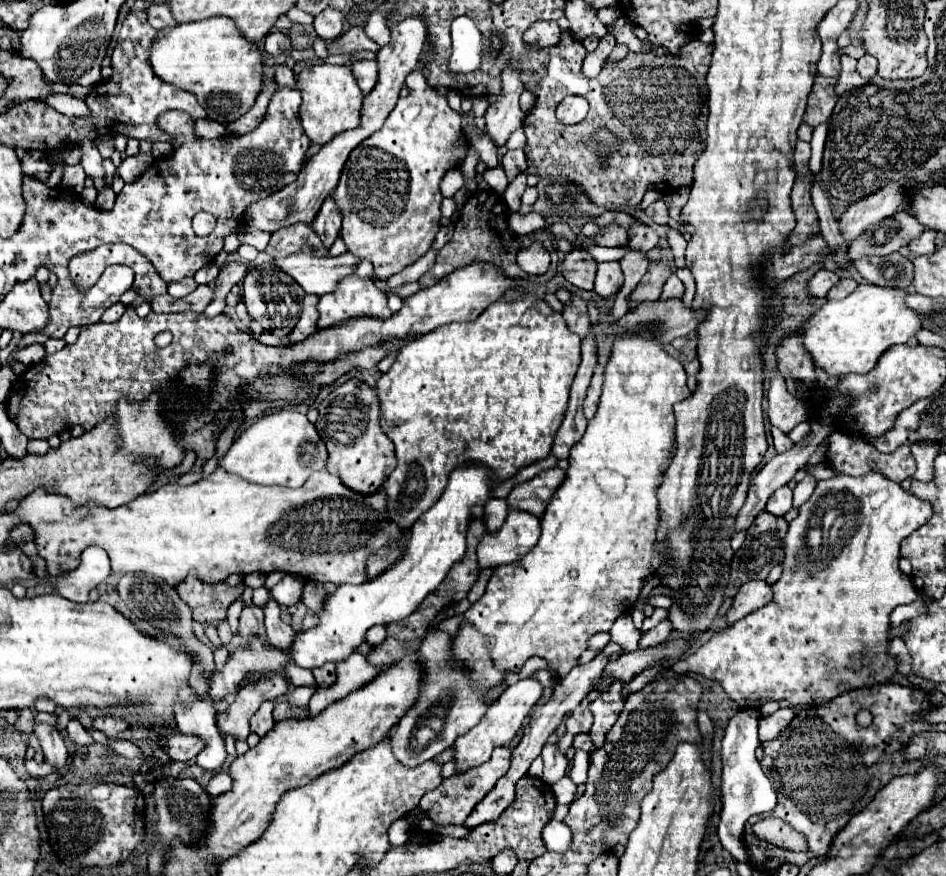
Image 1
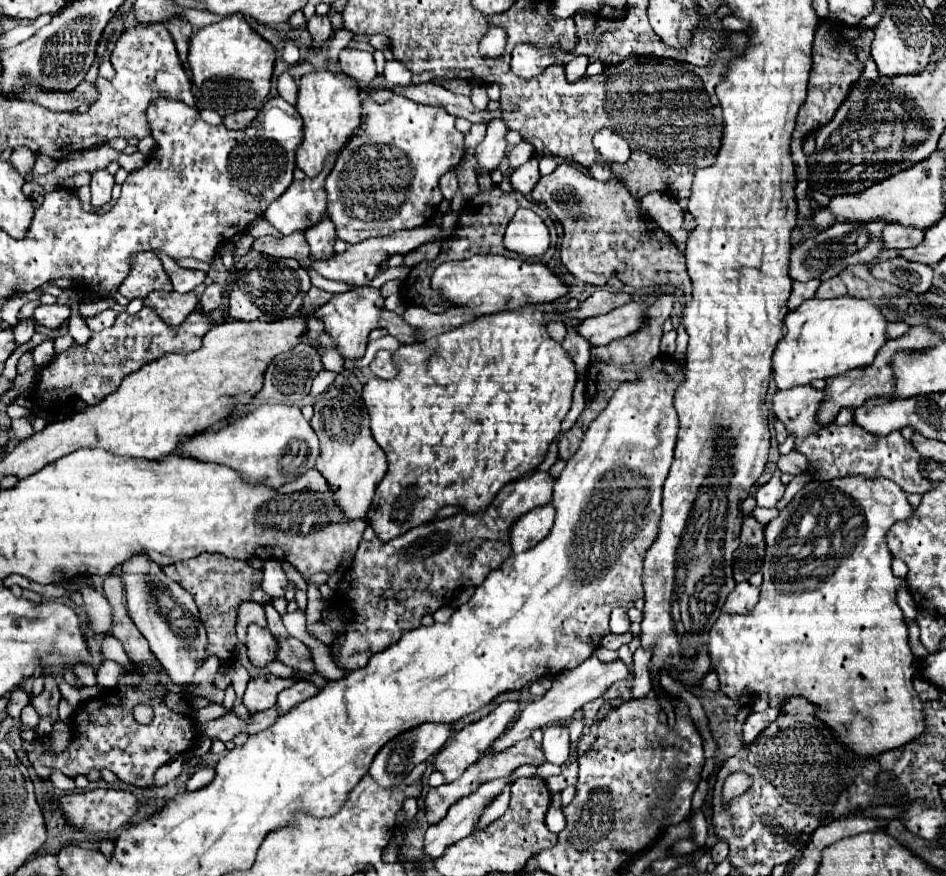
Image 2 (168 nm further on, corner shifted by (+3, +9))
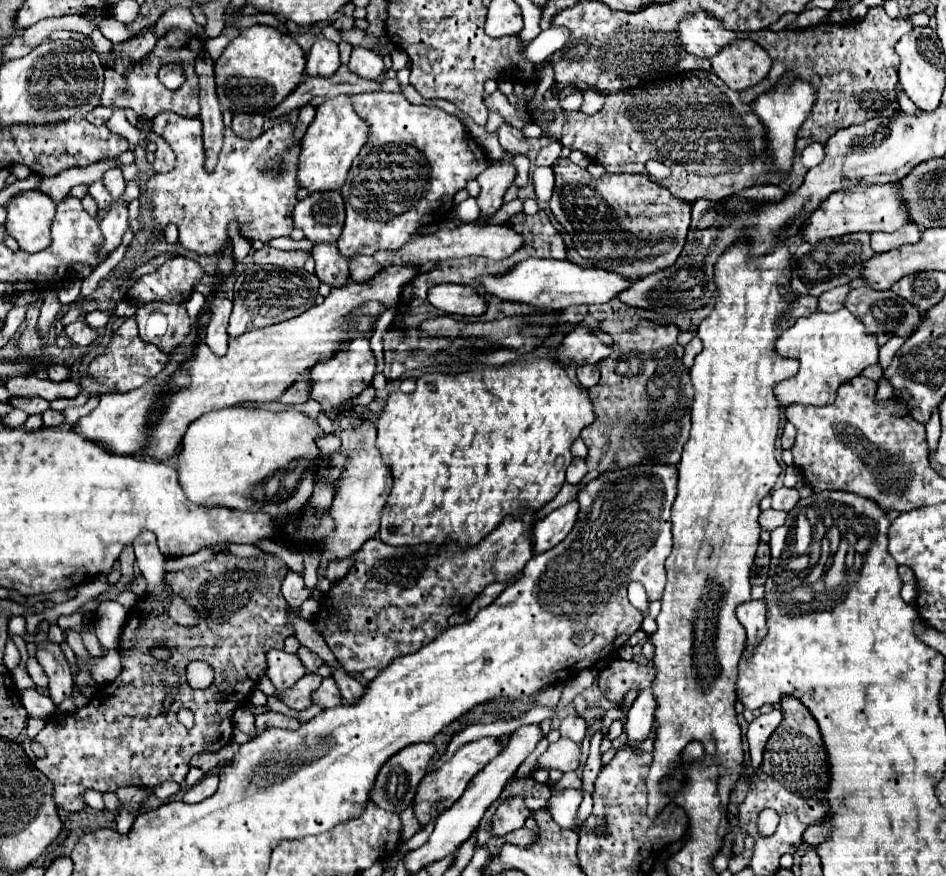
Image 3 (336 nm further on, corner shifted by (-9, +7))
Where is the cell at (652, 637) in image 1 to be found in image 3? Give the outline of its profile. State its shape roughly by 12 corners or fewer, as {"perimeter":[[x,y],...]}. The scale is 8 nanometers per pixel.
{"perimeter":[[649,687],[635,699],[625,723],[627,743],[639,747],[655,721]]}

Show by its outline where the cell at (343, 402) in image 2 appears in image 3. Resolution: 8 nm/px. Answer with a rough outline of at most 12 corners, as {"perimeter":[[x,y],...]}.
{"perimeter":[[339,415],[349,453],[321,561],[379,533],[391,471],[367,415]]}

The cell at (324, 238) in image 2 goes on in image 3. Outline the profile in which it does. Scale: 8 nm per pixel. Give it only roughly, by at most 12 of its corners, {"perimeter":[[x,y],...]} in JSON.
{"perimeter":[[337,243],[311,251],[315,275],[329,287],[345,287],[347,259]]}

